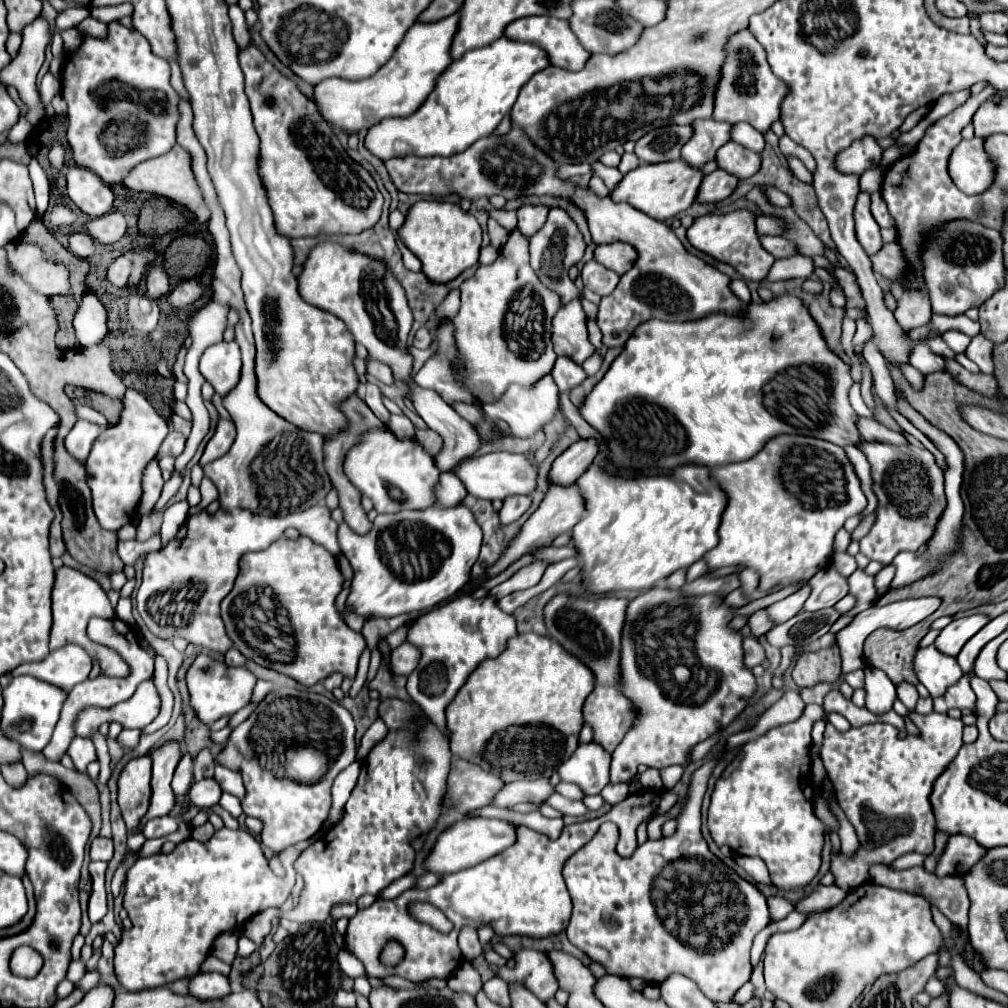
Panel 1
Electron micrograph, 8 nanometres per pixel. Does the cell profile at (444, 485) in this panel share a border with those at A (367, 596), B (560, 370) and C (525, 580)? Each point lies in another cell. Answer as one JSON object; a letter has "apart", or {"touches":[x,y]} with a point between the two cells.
{"A":{"touches":[447,506]},"B":"apart","C":"apart"}

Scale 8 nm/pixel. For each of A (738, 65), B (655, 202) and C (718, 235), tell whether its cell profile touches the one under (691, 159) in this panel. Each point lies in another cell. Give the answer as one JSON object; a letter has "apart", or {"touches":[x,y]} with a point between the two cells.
{"A":{"touches":[721,121]},"B":{"touches":[689,165]},"C":"apart"}

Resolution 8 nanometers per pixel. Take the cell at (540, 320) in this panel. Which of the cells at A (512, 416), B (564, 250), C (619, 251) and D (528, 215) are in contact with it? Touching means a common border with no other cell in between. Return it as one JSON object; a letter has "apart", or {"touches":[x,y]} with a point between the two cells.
{"A":{"touches":[517,383]},"B":{"touches":[539,277]},"C":"apart","D":{"touches":[521,232]}}

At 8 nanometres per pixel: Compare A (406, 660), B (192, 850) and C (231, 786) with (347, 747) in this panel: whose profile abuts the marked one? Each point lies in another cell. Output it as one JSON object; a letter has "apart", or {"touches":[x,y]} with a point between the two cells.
{"A":"apart","B":{"touches":[291,846]},"C":{"touches":[240,776]}}

